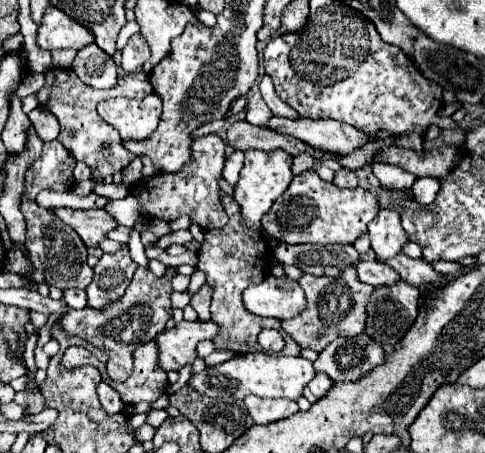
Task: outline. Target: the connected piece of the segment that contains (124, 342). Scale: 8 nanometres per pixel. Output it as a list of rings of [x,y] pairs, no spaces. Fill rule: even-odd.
[[[138,267],[132,283],[128,285],[126,293],[106,305],[106,309],[70,309],[60,321],[60,329],[70,335],[70,337],[80,337],[88,341],[90,345],[102,349],[108,355],[108,375],[112,381],[126,381],[132,369],[132,353],[138,345],[152,341],[164,327],[166,321],[172,317],[172,303],[170,303],[170,293],[172,293],[172,277],[176,275],[176,269],[170,267],[166,277],[156,277],[150,269]]]

